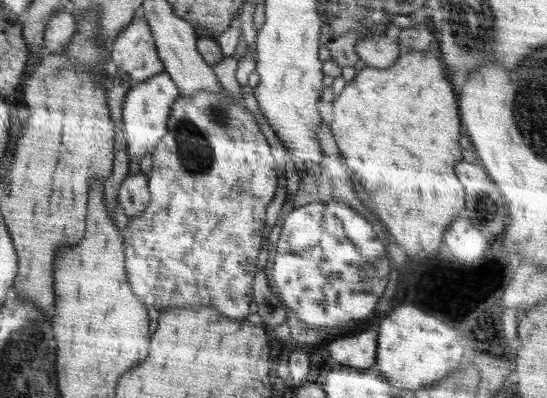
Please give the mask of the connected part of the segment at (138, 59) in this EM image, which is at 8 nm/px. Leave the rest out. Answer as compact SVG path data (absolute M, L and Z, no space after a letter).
M133 18L132 22L113 39L110 46L109 57L119 70L127 72L133 85L164 72L163 62L159 59L153 34L145 18Z

